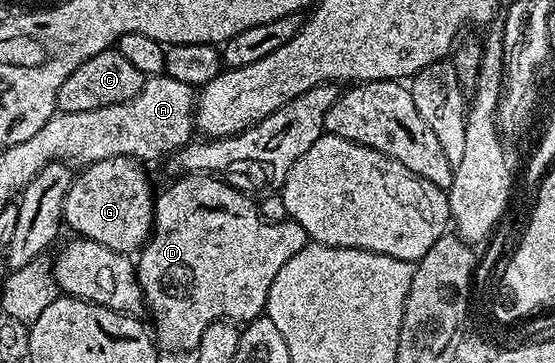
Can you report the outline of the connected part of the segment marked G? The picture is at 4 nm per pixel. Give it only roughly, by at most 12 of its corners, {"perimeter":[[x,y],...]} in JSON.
{"perimeter":[[110,157],[72,180],[72,234],[134,254],[155,197],[136,158]]}

